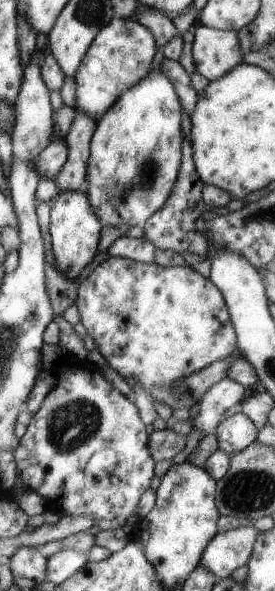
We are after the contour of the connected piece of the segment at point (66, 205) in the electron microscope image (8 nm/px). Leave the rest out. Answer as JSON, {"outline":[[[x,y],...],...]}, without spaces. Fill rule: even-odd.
{"outline":[[[78,190],[57,193],[49,205],[48,232],[54,255],[54,268],[67,278],[76,279],[81,270],[96,255],[97,239],[99,239],[99,231],[102,227],[101,220],[98,219],[89,197],[85,193],[79,193]]]}

